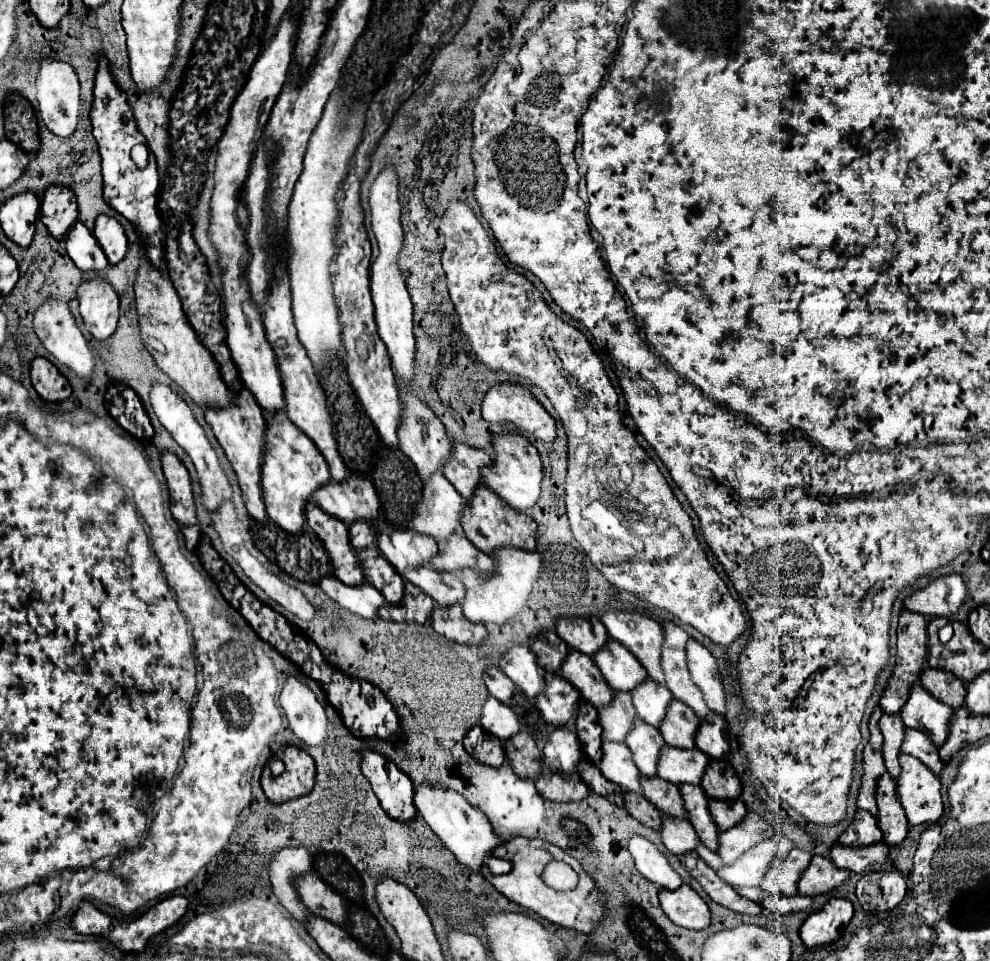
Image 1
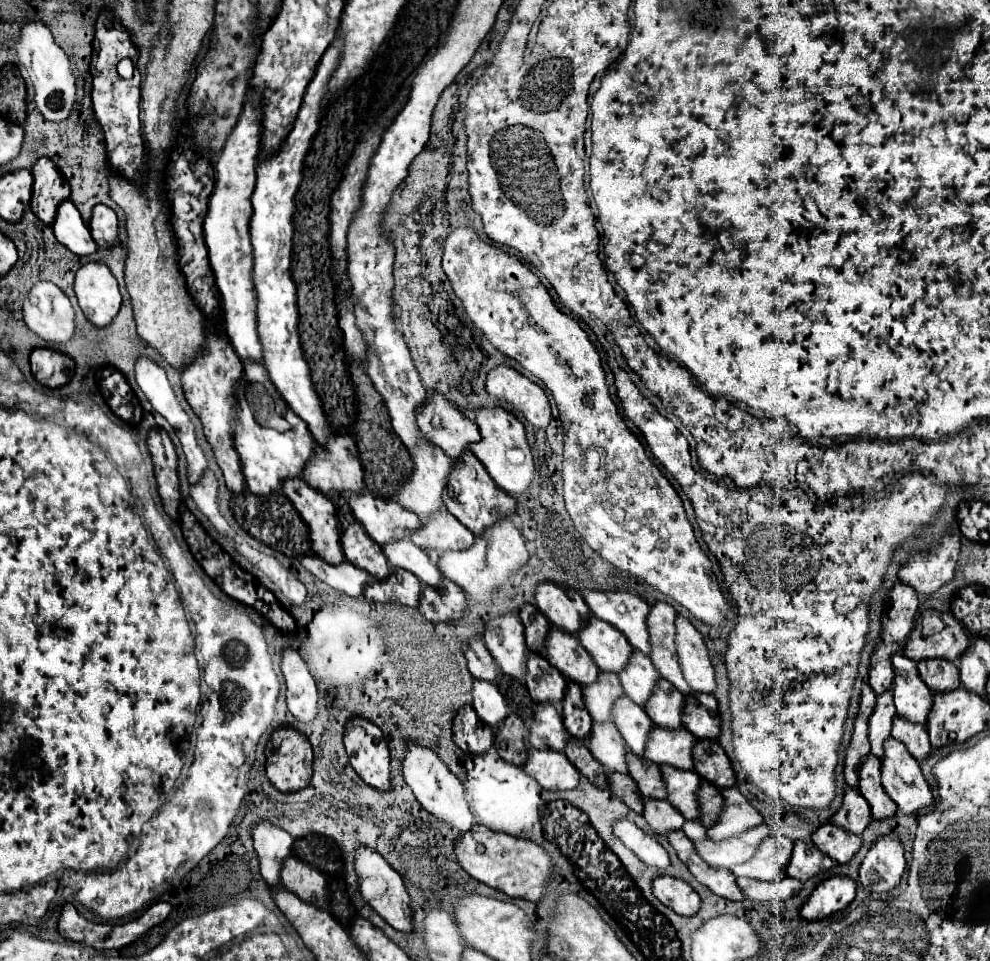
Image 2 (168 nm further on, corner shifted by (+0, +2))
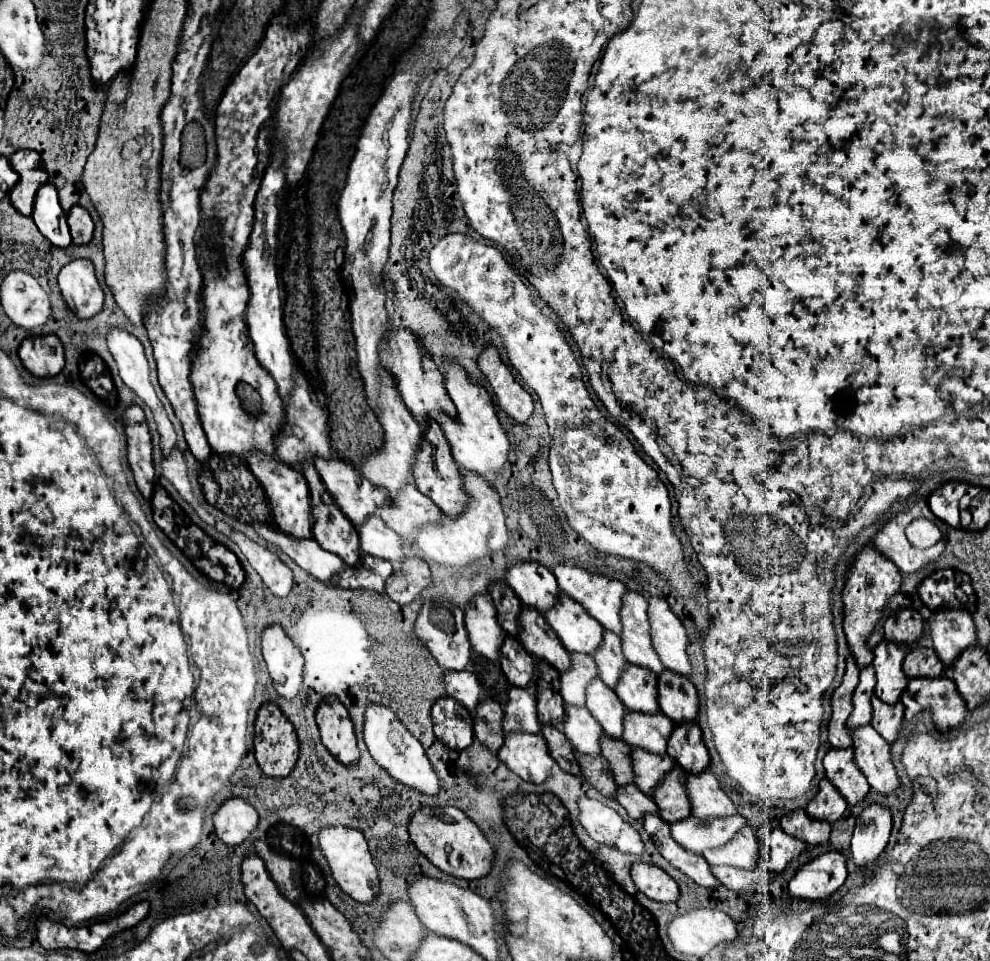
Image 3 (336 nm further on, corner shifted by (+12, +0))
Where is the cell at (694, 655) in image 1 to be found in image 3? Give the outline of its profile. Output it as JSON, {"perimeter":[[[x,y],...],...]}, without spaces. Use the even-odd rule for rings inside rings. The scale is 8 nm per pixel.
{"perimeter":[[[649,597],[649,621],[655,651],[661,663],[683,677],[691,677],[691,665],[687,657],[687,631],[683,623],[673,615],[667,601],[661,597]]]}

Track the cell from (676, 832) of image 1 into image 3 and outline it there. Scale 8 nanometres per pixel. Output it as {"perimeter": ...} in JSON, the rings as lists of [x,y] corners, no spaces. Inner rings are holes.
{"perimeter":[[[625,785],[617,789],[617,803],[625,807],[631,819],[643,821],[645,815],[659,815],[659,807],[651,797],[641,793],[635,785]]]}

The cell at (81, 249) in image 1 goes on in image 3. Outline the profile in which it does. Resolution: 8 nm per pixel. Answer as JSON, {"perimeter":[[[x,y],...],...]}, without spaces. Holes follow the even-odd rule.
{"perimeter":[[[47,183],[37,191],[35,207],[33,207],[33,221],[39,227],[39,231],[55,245],[55,247],[69,247],[71,235],[67,227],[67,215],[59,205],[57,189]]]}

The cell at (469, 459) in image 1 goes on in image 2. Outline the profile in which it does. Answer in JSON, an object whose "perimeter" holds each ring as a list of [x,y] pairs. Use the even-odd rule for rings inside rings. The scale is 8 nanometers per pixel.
{"perimeter":[[[429,391],[427,403],[415,415],[423,437],[441,447],[451,461],[457,461],[469,443],[481,439],[477,425],[435,391]]]}

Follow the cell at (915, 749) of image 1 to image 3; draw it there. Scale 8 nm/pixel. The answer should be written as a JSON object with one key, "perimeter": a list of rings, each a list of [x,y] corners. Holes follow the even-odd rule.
{"perimeter":[[[873,697],[873,721],[871,725],[875,727],[875,731],[887,741],[887,743],[895,743],[901,735],[903,729],[903,703],[895,703],[895,705],[887,705],[883,701],[879,701],[877,697]]]}

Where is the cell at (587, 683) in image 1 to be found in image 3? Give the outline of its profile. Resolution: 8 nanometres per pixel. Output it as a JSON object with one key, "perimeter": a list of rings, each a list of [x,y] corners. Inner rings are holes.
{"perimeter":[[[523,607],[519,623],[519,639],[533,657],[547,661],[557,671],[571,669],[571,657],[567,649],[563,649],[563,643],[559,641],[559,637],[555,637],[555,631],[539,611]]]}

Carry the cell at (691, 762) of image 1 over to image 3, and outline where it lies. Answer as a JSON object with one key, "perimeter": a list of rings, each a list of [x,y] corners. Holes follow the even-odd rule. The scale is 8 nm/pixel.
{"perimeter":[[[629,711],[623,727],[623,741],[629,747],[645,749],[663,757],[667,753],[667,741],[675,725],[663,713],[655,713],[655,717],[643,717],[643,713]]]}

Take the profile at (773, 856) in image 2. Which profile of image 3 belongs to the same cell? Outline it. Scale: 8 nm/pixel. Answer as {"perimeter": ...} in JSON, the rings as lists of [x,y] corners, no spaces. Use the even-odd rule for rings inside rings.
{"perimeter":[[[745,825],[735,839],[731,839],[723,849],[715,849],[711,853],[705,853],[709,865],[729,865],[745,871],[753,871],[759,865],[761,855],[761,841],[753,827]]]}

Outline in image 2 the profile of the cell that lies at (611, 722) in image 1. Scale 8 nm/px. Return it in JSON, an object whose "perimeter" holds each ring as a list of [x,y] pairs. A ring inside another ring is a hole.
{"perimeter":[[[599,671],[595,683],[583,687],[583,701],[587,703],[587,711],[591,711],[593,721],[609,721],[613,701],[621,695],[623,687],[619,677],[607,671]]]}

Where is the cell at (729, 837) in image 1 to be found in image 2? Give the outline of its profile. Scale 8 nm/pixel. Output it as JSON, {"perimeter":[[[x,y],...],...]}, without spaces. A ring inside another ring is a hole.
{"perimeter":[[[737,787],[731,789],[721,789],[723,795],[723,809],[719,813],[719,819],[713,827],[707,829],[707,835],[715,841],[729,839],[733,835],[739,835],[741,831],[755,827],[763,823],[763,817],[759,811],[739,793]]]}

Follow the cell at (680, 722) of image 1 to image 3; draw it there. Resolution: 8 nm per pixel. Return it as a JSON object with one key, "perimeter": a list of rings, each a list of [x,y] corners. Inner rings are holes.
{"perimeter":[[[627,665],[627,673],[623,673],[615,693],[629,711],[649,715],[659,713],[657,677],[655,673],[647,673],[647,669]]]}

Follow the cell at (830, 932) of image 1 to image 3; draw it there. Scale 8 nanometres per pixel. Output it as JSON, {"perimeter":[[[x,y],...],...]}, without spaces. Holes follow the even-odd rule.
{"perimeter":[[[825,853],[803,865],[789,881],[789,893],[797,899],[819,901],[831,897],[847,879],[845,857],[841,853]]]}

